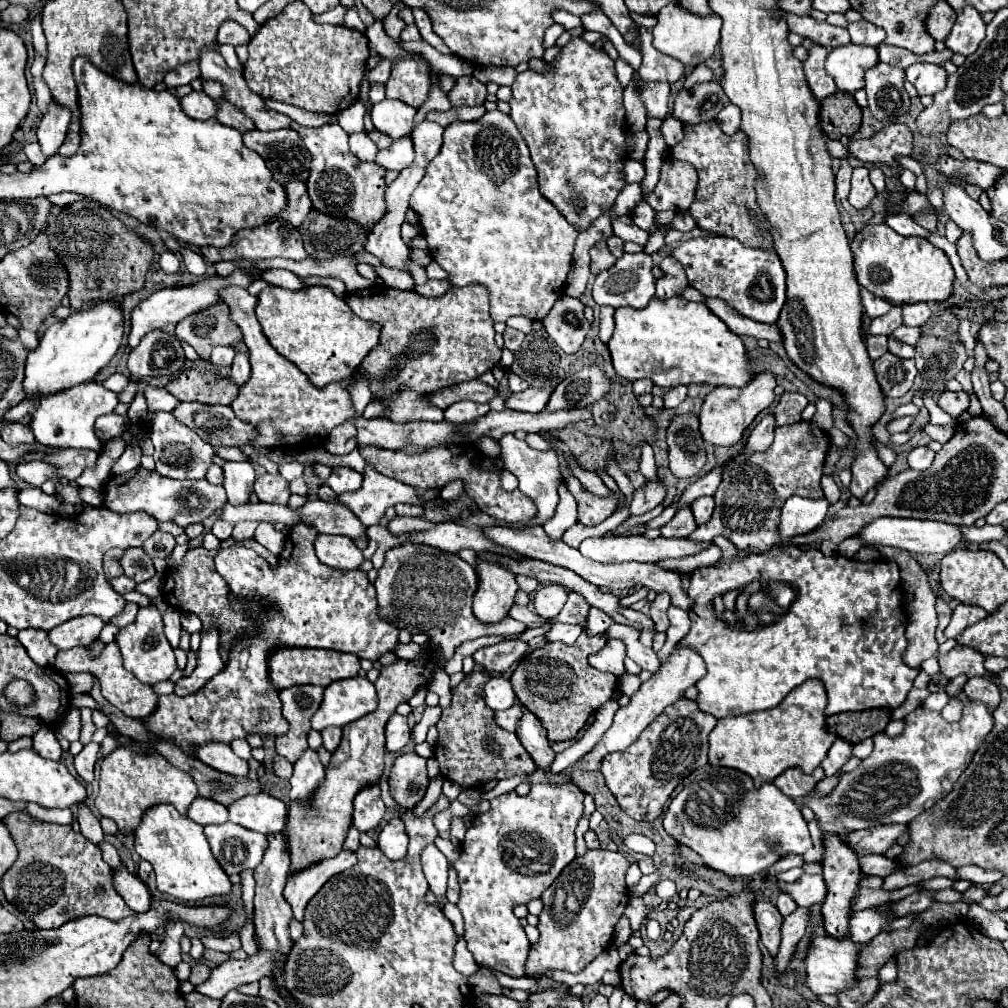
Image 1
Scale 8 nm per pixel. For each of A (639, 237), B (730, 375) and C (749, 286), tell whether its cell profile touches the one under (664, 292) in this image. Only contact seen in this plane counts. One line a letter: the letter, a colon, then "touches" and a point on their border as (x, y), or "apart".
A: apart
B: touches (665, 299)
C: touches (684, 271)

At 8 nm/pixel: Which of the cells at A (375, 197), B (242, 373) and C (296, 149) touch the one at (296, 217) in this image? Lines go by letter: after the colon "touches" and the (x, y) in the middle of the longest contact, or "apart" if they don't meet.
A: touches (309, 195)
B: apart
C: touches (295, 180)

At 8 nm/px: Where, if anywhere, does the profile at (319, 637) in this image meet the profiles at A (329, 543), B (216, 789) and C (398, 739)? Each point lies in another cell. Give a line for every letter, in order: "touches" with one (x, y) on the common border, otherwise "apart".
A: touches (325, 563)
B: touches (176, 747)
C: apart

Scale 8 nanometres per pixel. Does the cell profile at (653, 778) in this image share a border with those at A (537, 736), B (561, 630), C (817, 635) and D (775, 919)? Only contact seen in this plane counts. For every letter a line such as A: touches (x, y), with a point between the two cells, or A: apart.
A: apart
B: apart
C: touches (705, 711)
D: apart

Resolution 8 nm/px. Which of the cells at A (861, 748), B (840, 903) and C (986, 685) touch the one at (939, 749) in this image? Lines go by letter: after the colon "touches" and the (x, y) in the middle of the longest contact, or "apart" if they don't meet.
A: touches (872, 749)
B: touches (834, 833)
C: touches (981, 702)

